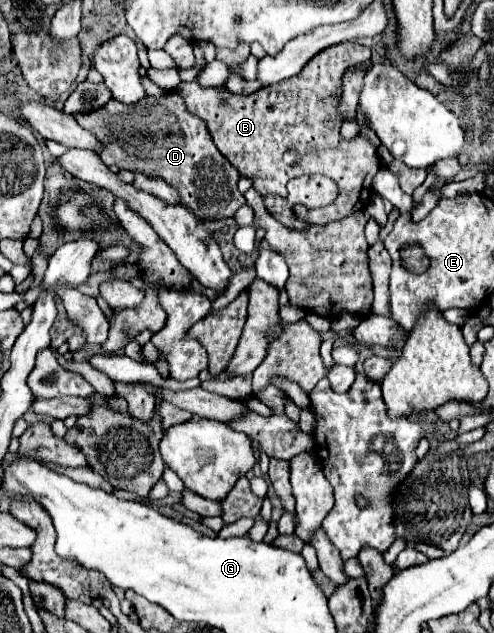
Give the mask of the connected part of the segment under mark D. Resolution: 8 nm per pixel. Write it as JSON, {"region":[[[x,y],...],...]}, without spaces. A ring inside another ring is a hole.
{"region":[[[174,90],[166,92],[162,98],[148,96],[134,106],[110,100],[102,110],[82,114],[82,118],[76,120],[82,128],[106,142],[106,150],[100,154],[106,166],[116,164],[122,170],[164,180],[178,190],[180,204],[202,220],[230,218],[242,204],[246,204],[244,194],[238,190],[238,170],[218,152],[210,140],[206,124],[186,112],[182,98],[178,98]]]}

